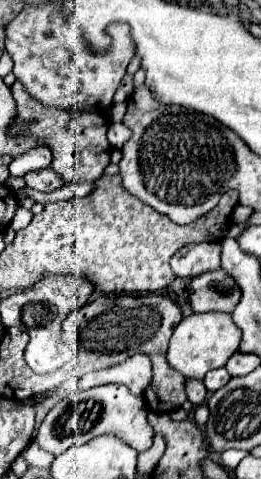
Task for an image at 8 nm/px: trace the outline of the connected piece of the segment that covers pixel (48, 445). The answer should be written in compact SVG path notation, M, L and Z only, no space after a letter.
M122 384L96 386L84 392L74 392L72 396L60 400L42 420L36 432L36 442L42 450L58 456L70 446L86 444L92 438L104 434L114 434L120 436L120 440L126 440L126 444L130 444L130 448L134 448L138 454L142 454L152 446L152 438L154 438L152 426L148 424L146 416L148 412L144 400L134 396L126 386Z

